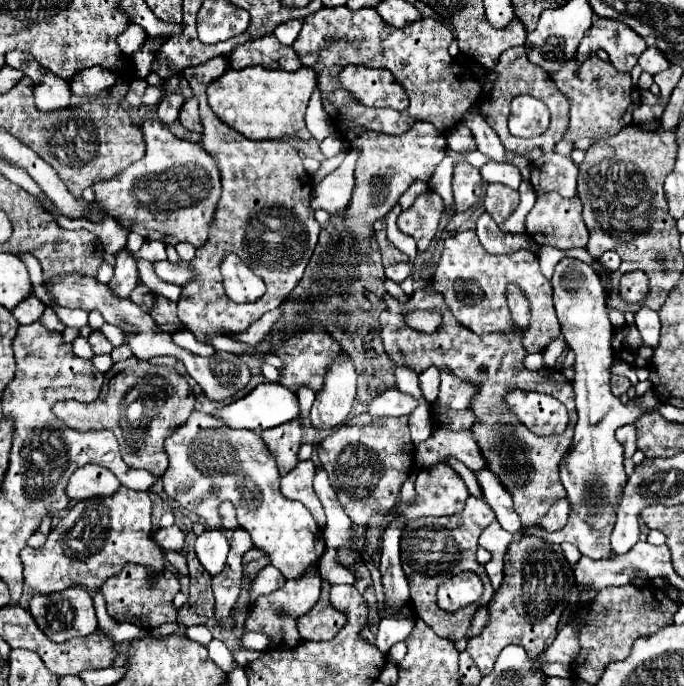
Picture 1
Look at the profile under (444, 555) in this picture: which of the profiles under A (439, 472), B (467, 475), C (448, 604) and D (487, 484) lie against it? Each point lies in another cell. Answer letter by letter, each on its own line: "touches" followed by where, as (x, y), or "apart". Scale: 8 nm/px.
A: touches (442, 515)
B: touches (476, 497)
C: touches (467, 604)
D: touches (490, 508)

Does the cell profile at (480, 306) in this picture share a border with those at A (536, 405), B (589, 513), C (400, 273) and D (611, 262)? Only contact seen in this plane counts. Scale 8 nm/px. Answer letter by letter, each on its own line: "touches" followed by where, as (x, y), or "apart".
A: apart
B: touches (555, 308)
C: apart
D: apart

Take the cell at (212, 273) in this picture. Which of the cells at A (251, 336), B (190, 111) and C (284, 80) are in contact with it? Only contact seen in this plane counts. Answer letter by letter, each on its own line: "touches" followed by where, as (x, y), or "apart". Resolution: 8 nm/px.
A: touches (258, 319)
B: touches (199, 113)
C: touches (227, 124)

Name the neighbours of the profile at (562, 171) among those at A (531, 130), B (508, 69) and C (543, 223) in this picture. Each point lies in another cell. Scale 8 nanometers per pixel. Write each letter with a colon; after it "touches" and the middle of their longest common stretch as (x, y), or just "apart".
A: apart
B: touches (541, 156)
C: touches (557, 193)

